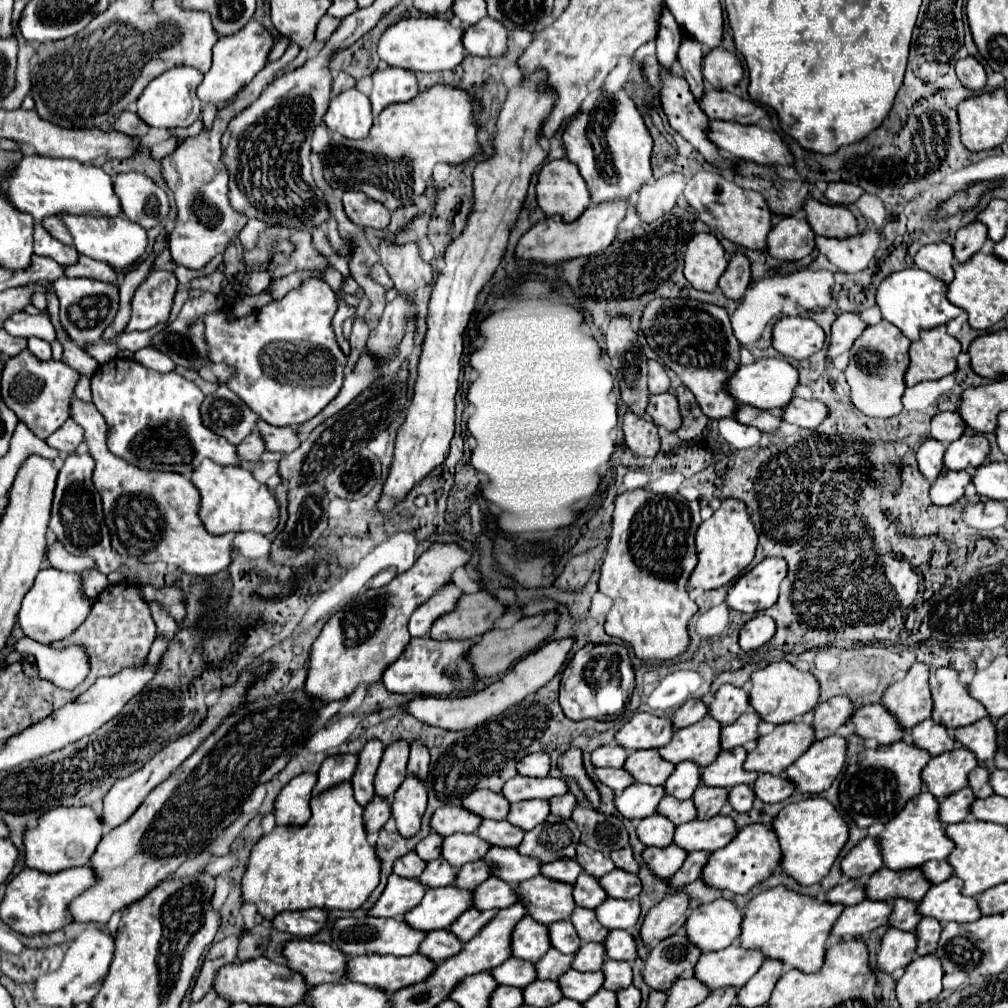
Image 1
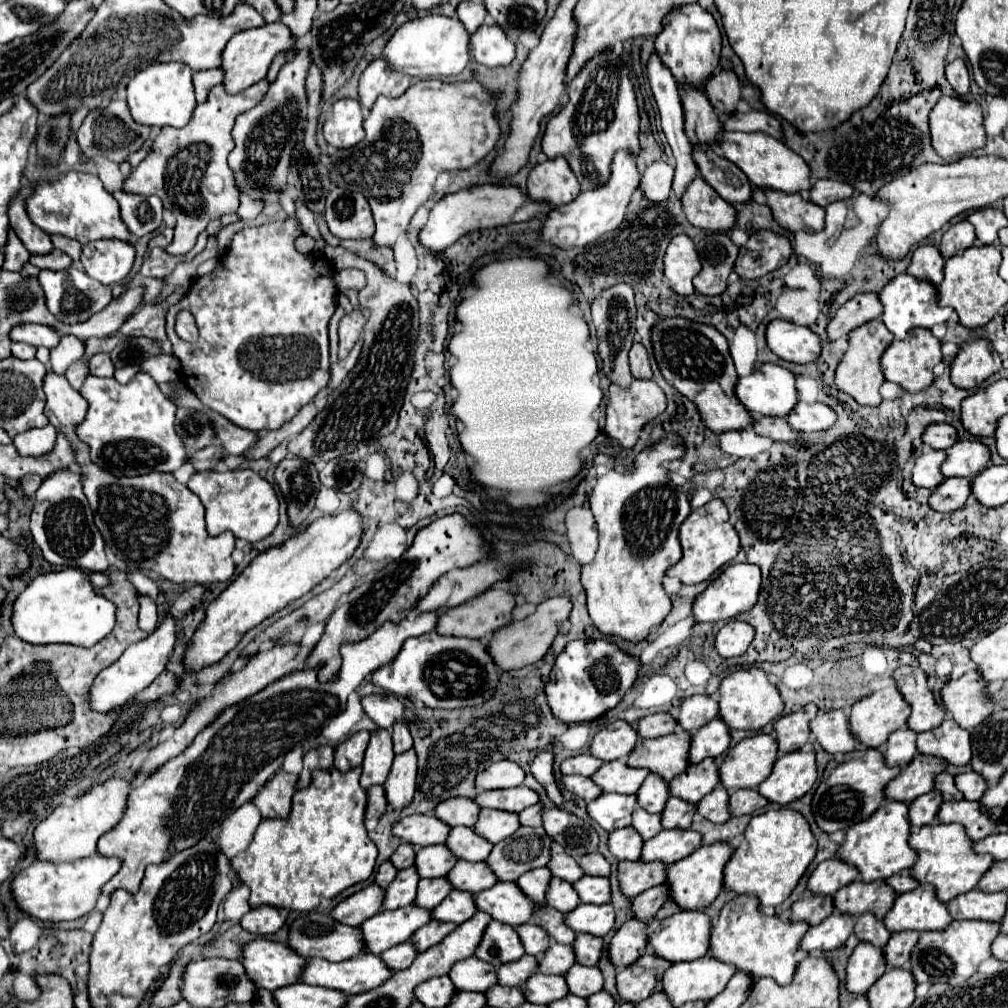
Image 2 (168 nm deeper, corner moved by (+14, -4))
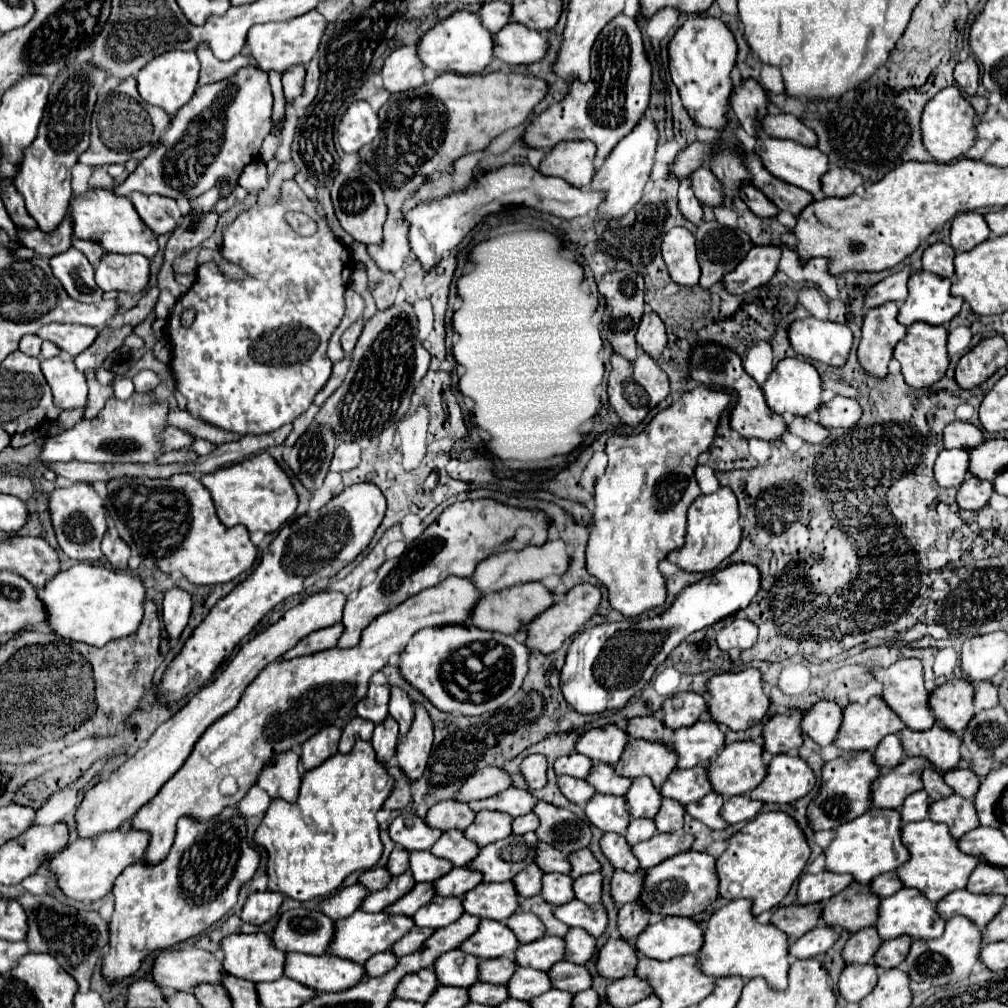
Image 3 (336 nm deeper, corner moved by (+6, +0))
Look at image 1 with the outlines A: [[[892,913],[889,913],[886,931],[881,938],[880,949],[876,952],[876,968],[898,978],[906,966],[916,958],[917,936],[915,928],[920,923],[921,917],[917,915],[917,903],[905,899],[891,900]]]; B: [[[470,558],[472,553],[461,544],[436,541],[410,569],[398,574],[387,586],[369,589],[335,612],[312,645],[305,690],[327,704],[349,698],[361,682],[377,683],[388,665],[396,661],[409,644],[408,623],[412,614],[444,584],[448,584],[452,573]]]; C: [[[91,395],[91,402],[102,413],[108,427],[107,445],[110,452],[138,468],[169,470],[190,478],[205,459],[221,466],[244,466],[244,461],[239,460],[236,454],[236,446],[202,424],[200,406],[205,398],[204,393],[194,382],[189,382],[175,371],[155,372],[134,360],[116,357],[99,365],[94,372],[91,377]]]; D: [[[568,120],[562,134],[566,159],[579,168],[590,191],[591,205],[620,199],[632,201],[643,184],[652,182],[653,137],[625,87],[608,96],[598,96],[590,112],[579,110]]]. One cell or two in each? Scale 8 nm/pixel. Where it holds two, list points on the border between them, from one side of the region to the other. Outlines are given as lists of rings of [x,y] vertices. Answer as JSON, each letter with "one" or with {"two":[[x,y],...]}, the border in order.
{"A":{"two":[[887,926],[901,930],[914,932]]},"B":"one","C":"one","D":"one"}

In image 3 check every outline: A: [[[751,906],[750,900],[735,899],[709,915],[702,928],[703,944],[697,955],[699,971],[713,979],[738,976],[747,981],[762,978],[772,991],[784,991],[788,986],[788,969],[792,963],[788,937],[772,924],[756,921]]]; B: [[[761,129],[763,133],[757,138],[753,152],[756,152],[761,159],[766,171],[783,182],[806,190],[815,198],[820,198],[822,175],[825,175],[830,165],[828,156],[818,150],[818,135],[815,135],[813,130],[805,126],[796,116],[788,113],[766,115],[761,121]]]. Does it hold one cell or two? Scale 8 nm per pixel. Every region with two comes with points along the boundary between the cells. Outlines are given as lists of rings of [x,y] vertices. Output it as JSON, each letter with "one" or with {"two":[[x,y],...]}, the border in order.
{"A":"one","B":{"two":[[763,133],[772,137],[793,139],[804,145],[816,147]]}}

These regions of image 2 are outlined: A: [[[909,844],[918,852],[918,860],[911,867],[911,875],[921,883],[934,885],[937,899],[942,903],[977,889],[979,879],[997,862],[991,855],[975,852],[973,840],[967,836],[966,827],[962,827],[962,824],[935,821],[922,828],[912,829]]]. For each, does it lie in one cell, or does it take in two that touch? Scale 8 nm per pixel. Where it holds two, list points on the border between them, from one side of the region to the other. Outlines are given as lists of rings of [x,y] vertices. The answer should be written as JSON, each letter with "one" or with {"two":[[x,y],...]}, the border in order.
{"A":"one"}

